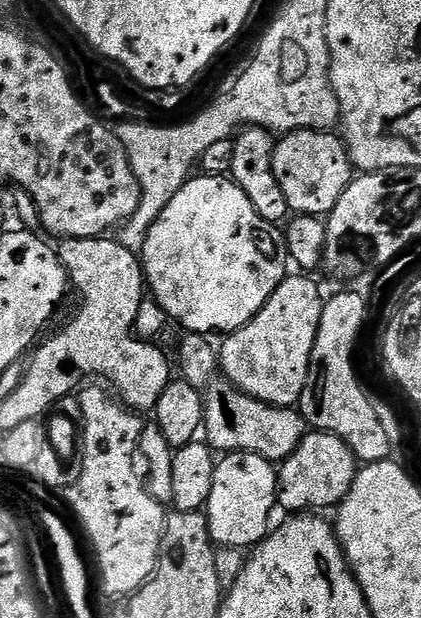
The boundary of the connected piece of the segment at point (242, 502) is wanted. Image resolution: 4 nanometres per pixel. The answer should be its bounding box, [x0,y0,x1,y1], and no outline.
[206,452,278,548]

